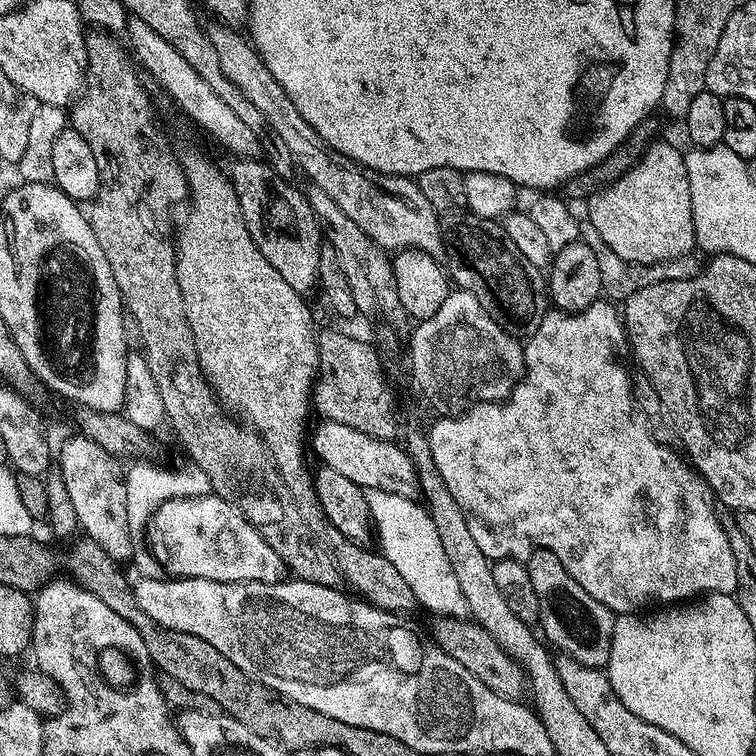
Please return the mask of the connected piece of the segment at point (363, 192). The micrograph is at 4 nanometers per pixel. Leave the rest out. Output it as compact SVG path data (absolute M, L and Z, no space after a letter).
M226 26L215 27L209 27L207 34L210 42L214 42L214 50L218 54L218 63L222 65L222 72L226 74L226 78L230 78L230 82L234 82L234 86L238 86L238 90L242 90L242 94L246 94L246 98L250 98L250 102L254 102L254 106L260 111L262 118L266 118L266 122L274 129L274 134L278 134L278 138L282 138L282 142L286 142L293 161L298 165L301 173L305 172L309 176L307 179L311 184L326 190L326 195L356 225L362 226L364 233L378 247L385 250L417 248L431 256L443 253L444 243L440 237L441 217L436 208L430 206L430 202L426 202L426 197L423 196L422 190L418 190L415 179L406 176L391 176L385 172L375 172L362 167L361 164L350 158L346 158L346 154L329 148L328 143L318 134L318 130L314 130L314 126L310 126L310 122L306 122L306 118L302 118L298 106L294 106L294 102L290 102L286 90L282 90L282 86L278 86L274 74L270 74L270 70L264 64L264 59L257 54L252 42L245 35L244 37L239 36L236 33L239 31L231 30Z

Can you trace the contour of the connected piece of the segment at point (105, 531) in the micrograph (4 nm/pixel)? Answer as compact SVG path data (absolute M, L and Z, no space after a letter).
M79 434L72 437L58 448L58 469L65 479L66 491L70 494L70 500L74 504L77 522L87 539L98 542L110 558L118 562L132 552L132 540L134 533L130 530L126 518L126 498L128 497L128 485L126 483L126 468L117 457L111 456L98 442Z

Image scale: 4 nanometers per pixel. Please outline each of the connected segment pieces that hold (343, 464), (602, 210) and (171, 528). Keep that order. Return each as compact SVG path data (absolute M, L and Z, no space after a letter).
M324 420L316 429L310 432L310 448L316 451L319 463L330 470L338 470L338 474L343 474L345 478L350 478L360 488L377 488L386 490L394 494L405 494L404 472L413 471L412 460L399 443L391 440L379 440L370 434L362 434L362 430L354 430L354 426L342 426L342 422Z
M653 142L641 151L640 159L630 171L622 174L622 178L613 180L602 191L588 197L588 220L597 232L595 235L627 264L658 264L677 260L697 247L694 210L690 206L690 178L686 174L684 157L685 153L679 152L672 144Z
M197 494L179 496L177 500L167 500L158 505L152 513L152 519L146 525L148 548L152 556L165 568L172 578L189 576L190 578L206 578L214 582L230 582L231 584L279 584L286 569L280 556L272 548L272 540L264 537L259 527L250 523L233 504L226 502L215 494Z

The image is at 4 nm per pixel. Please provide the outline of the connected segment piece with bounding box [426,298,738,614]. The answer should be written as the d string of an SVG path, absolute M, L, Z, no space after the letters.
M607 299L595 300L586 310L571 314L559 310L545 311L538 330L523 345L524 375L506 400L473 404L468 411L458 416L433 419L432 429L429 427L426 435L430 442L430 454L434 454L434 466L438 466L438 474L442 474L446 490L450 490L454 502L458 502L463 510L466 526L470 526L474 542L489 560L495 562L520 558L531 548L550 550L562 558L562 566L570 570L570 578L574 578L574 582L578 582L578 586L582 586L590 598L598 598L598 602L602 602L602 606L614 614L636 614L649 606L672 606L677 602L691 601L701 594L735 593L738 570L734 566L734 550L730 548L730 538L721 524L721 517L712 509L712 489L679 451L676 453L674 449L659 444L640 421L633 377L628 377L627 370L616 357L616 347L623 345L625 340L621 313L617 305Z

